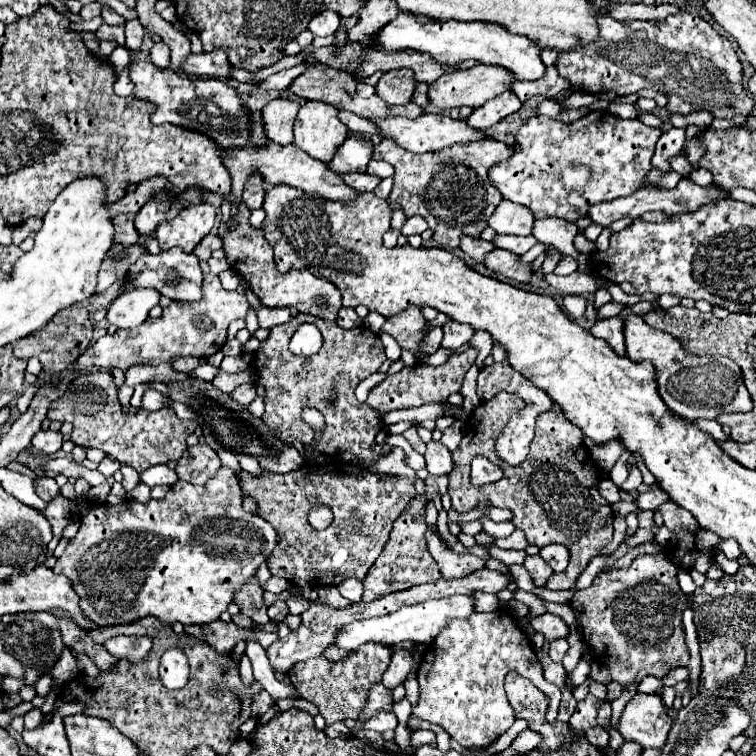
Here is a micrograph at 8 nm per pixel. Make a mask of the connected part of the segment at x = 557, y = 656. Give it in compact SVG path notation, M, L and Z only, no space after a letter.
M560 639L560 641L552 641L550 643L548 655L550 655L552 661L562 661L562 657L564 657L566 651L568 651L568 643L566 643L566 639Z

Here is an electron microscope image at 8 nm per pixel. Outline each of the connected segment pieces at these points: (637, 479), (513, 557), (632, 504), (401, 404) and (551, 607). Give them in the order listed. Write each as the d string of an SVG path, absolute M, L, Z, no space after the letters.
M630 455L627 463L631 464L631 470L629 472L629 476L623 486L621 487L623 490L626 491L633 491L636 490L637 487L642 483L642 476L641 472L637 467L635 457Z
M494 544L484 545L491 557L503 561L506 565L510 564L523 564L527 554L524 550L505 550L500 549Z
M618 501L616 505L612 505L612 511L618 517L626 517L630 511L640 511L640 509L638 509L636 501Z
M470 347L464 353L450 355L448 361L440 367L430 367L430 365L424 365L424 363L418 363L414 367L406 367L400 373L390 375L382 383L378 383L370 391L370 395L366 399L366 405L370 405L380 415L384 415L384 413L390 413L390 411L396 411L396 409L410 409L410 407L420 407L420 405L434 403L434 401L446 401L450 393L460 391L462 379L466 375L466 371L474 365L476 357L478 357L478 349Z
M544 603L544 605L548 607L548 612L562 617L568 623L570 633L580 633L580 623L576 623L576 615L572 613L569 604Z

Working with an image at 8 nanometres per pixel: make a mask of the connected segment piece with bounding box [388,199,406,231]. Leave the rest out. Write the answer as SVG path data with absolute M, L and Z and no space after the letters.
M388 199L388 203L392 208L391 229L392 231L400 231L402 225L404 225L404 221L406 221L406 217L396 202Z

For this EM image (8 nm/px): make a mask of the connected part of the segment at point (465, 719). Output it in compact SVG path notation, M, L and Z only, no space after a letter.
M498 609L492 613L472 613L466 619L452 619L438 633L438 637L430 643L428 657L424 657L420 663L420 669L416 673L420 695L418 695L418 703L412 707L410 715L444 727L444 731L454 741L458 741L462 747L484 749L492 741L496 741L504 731L508 731L514 723L514 713L512 713L512 707L508 705L508 699L504 693L504 677L508 671L516 671L518 675L530 679L546 695L546 699L548 699L548 711L546 711L548 721L556 721L562 691L558 685L552 685L544 679L542 667L536 659L536 653L530 645L530 639L522 635L518 621L512 617L512 613Z

